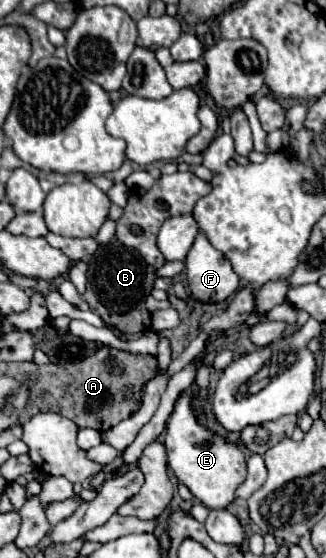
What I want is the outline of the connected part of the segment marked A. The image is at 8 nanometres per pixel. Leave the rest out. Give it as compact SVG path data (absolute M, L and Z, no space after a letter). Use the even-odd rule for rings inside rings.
M101 346L91 358L77 364L45 364L33 368L27 374L27 386L31 392L29 404L23 412L23 418L29 418L37 412L59 412L61 416L71 418L79 428L95 428L105 432L129 418L139 404L139 388L157 374L157 358L149 354L131 354L111 346ZM127 386L135 388L135 402L125 402L123 390Z

